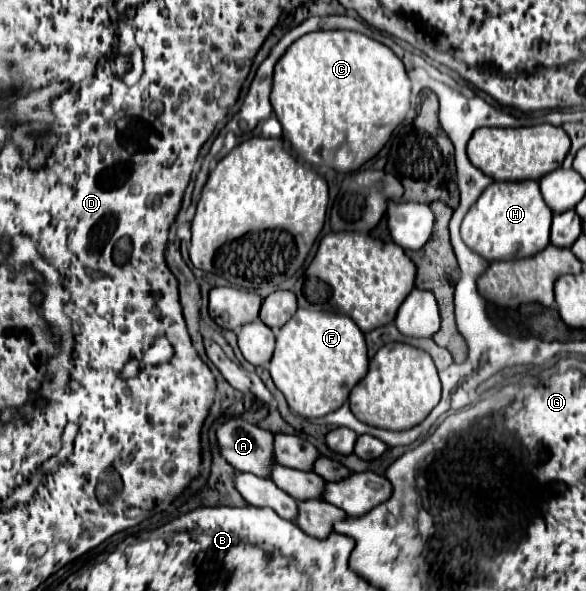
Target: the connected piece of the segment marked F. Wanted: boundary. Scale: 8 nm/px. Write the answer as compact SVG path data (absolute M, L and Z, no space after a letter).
M297 308L293 318L279 328L269 372L295 414L319 418L337 410L349 398L351 388L365 376L367 362L363 332L349 316Z

